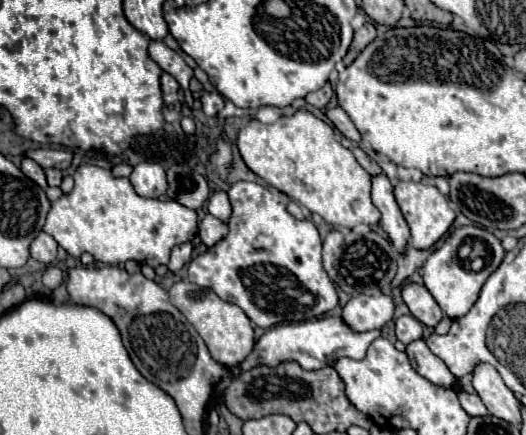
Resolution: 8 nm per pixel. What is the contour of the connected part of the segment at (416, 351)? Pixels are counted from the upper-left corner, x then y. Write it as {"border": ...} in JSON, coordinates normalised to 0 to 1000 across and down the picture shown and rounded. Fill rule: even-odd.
{"border":[[[793,779],[793,784],[778,789],[774,793],[774,816],[778,816],[781,839],[793,848],[793,857],[800,867],[808,867],[812,876],[819,876],[823,885],[861,894],[861,885],[869,880],[861,857],[854,857],[850,839],[831,816],[819,811],[808,779]]]}

